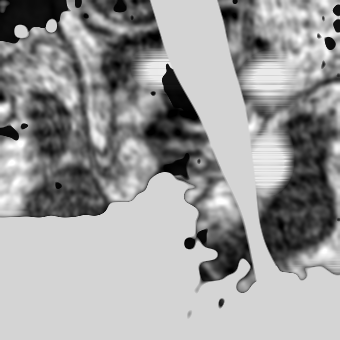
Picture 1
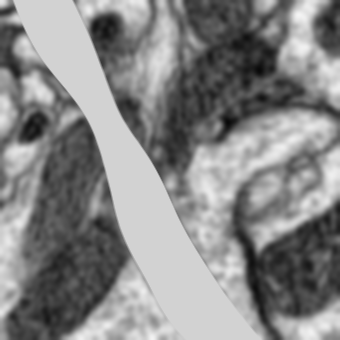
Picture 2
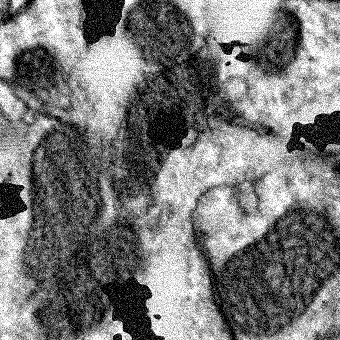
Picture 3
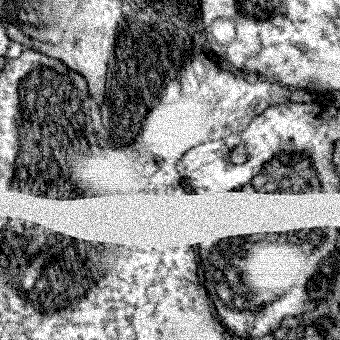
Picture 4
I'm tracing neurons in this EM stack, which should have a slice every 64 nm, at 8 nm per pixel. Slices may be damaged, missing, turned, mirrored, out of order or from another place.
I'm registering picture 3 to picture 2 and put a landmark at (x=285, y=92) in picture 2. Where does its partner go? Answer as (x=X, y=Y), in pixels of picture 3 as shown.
(x=230, y=112)

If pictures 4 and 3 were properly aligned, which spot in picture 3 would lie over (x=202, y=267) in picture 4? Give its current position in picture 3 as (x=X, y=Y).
(x=217, y=286)

